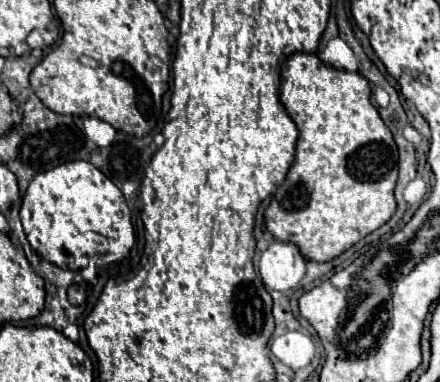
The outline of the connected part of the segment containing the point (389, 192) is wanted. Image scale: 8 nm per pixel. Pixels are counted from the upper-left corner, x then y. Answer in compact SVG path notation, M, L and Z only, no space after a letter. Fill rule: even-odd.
M295 53L281 65L279 99L297 125L299 139L295 161L265 209L265 227L275 239L297 245L305 259L327 263L393 217L397 209L393 197L397 181L397 145L377 109L371 105L369 81L361 73L323 65L313 53Z

